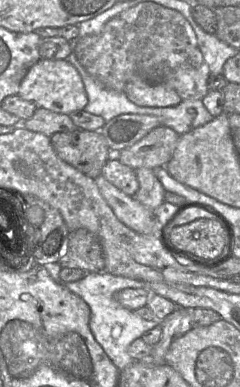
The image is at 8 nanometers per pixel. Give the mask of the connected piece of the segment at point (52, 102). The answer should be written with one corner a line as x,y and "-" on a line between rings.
40,59
23,78
18,95
24,100
33,102
38,108
45,108
67,115
84,110
88,103
82,78
77,69
67,59

